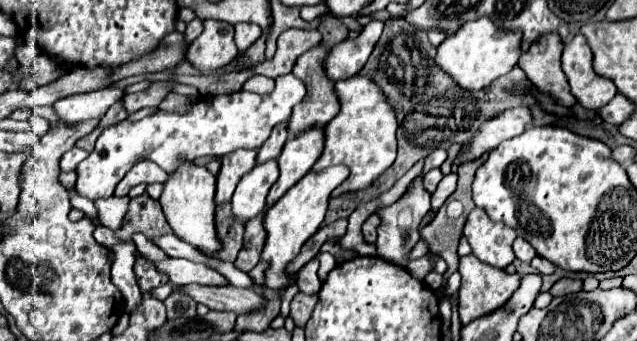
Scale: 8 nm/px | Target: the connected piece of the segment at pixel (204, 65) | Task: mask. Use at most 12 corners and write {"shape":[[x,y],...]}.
{"shape":[[204,21],[186,51],[198,71],[216,71],[238,57],[234,27]]}

